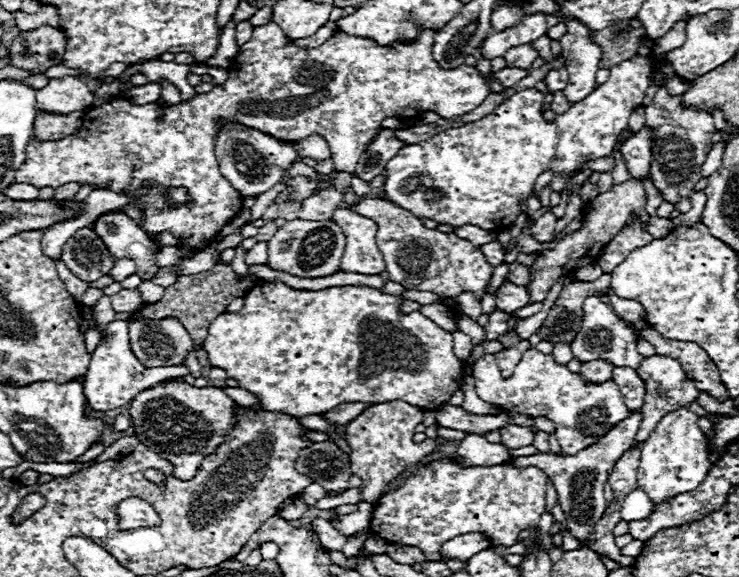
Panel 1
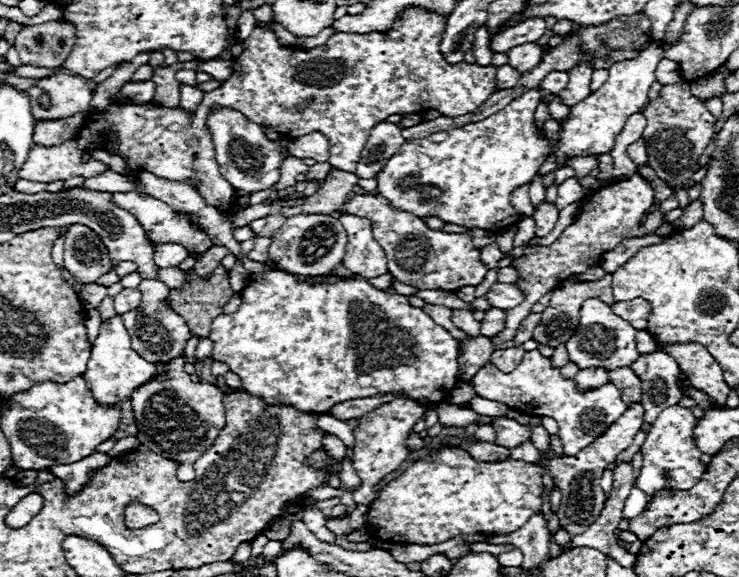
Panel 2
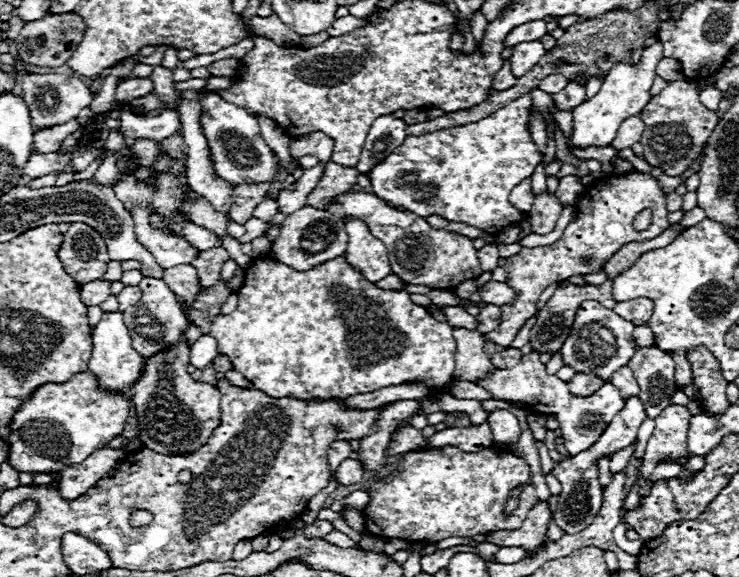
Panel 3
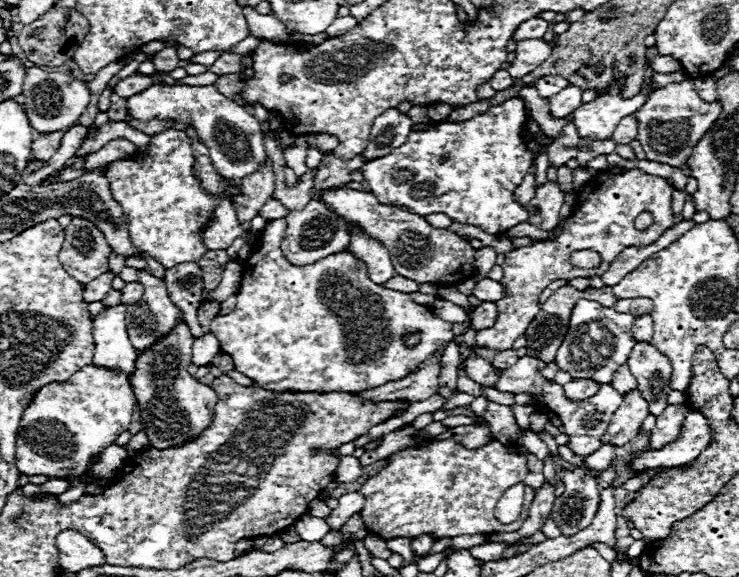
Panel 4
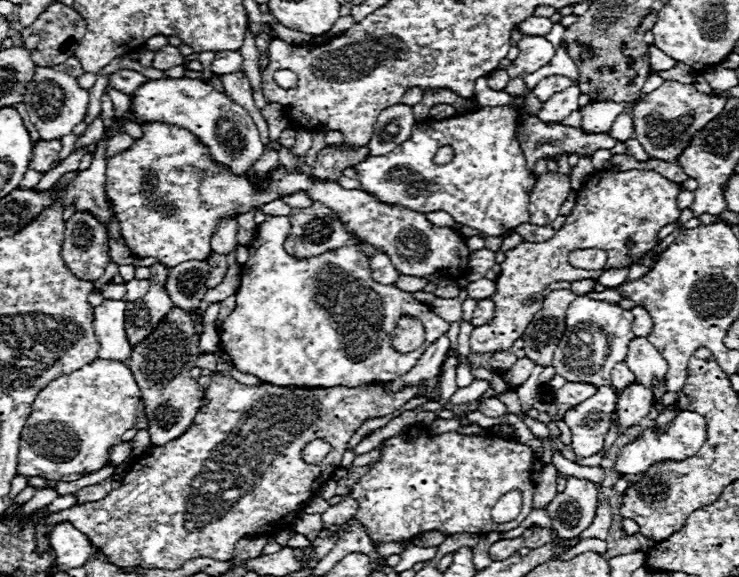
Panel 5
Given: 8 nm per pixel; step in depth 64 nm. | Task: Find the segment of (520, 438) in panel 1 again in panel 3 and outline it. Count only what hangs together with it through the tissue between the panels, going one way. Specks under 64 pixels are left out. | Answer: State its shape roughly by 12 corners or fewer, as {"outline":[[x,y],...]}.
{"outline":[[494,410],[486,420],[494,444],[512,448],[520,440],[520,426],[512,412]]}

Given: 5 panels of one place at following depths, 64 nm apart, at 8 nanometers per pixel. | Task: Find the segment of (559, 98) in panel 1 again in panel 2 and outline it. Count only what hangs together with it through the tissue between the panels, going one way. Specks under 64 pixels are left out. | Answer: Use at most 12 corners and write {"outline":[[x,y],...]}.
{"outline":[[558,98],[548,104],[550,116],[562,124],[570,108],[560,104]]}

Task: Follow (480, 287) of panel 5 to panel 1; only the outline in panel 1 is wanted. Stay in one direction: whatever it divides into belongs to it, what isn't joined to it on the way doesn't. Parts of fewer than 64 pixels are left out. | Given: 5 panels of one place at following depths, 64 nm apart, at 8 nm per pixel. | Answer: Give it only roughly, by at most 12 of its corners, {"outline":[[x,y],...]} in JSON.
{"outline":[[524,286],[496,288],[496,308],[512,312],[528,306]]}

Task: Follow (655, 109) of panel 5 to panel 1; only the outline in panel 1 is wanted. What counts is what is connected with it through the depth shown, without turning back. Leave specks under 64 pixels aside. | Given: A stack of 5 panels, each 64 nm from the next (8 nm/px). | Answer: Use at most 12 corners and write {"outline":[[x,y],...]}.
{"outline":[[664,86],[646,106],[650,174],[664,200],[694,192],[716,132]]}

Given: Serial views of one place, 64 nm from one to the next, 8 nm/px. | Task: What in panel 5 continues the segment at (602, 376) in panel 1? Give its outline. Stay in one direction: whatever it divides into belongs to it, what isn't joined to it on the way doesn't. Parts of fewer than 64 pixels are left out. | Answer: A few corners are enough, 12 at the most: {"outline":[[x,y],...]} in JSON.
{"outline":[[566,382],[556,390],[550,418],[564,420],[570,406],[596,394],[596,386]]}

